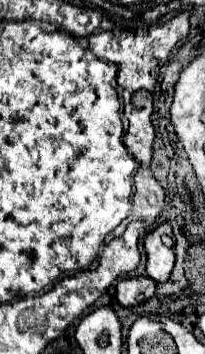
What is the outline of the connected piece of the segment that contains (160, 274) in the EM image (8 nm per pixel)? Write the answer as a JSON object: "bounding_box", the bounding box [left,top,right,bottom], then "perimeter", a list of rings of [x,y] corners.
{"bounding_box":[144,221,174,283],"perimeter":[[[168,221],[160,223],[152,233],[146,235],[144,249],[148,257],[146,275],[156,283],[166,281],[174,267],[174,233]]]}

